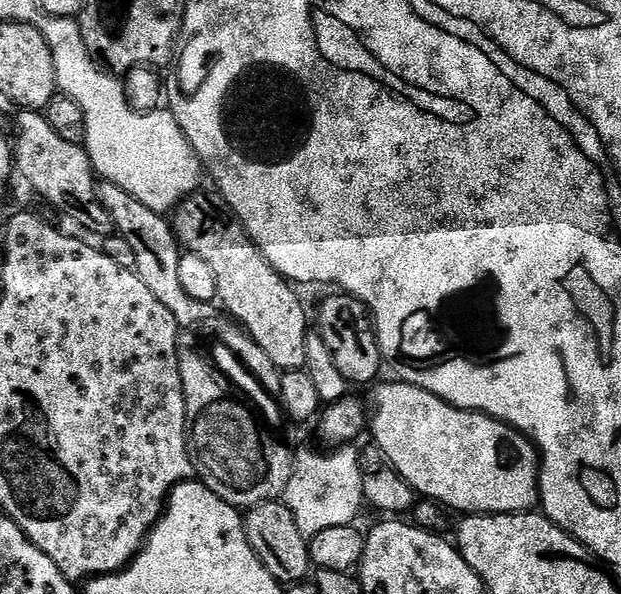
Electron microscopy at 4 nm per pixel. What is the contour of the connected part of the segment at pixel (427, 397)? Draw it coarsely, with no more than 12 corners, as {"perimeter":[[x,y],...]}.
{"perimeter":[[407,381],[373,386],[377,452],[458,515],[524,513],[540,454]]}

